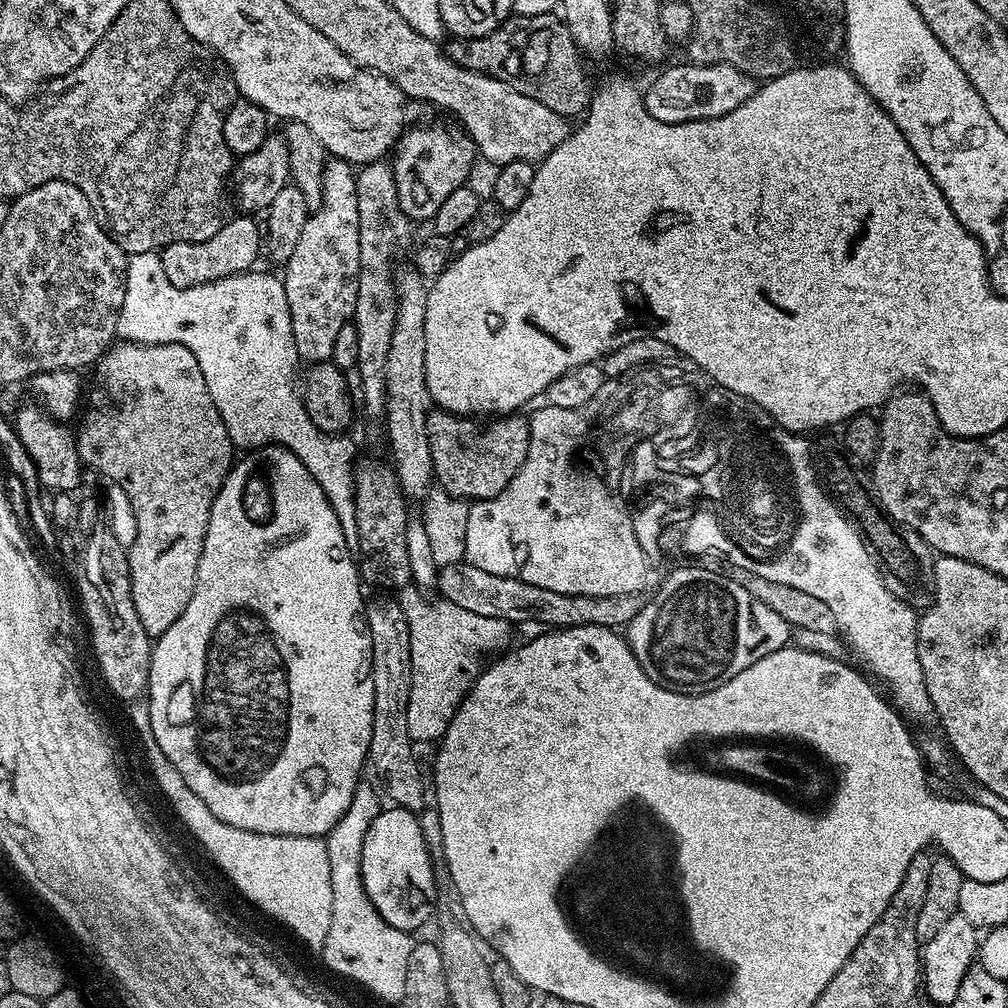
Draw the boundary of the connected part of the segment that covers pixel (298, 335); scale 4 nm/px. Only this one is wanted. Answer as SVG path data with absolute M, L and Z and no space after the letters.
M332 158L322 170L322 202L306 218L306 226L302 226L302 235L298 237L298 246L294 246L294 254L290 254L288 263L282 268L286 302L290 306L290 322L294 330L294 346L301 361L331 361L338 330L342 330L342 326L349 324L356 315L359 273L360 223L356 172L347 160Z

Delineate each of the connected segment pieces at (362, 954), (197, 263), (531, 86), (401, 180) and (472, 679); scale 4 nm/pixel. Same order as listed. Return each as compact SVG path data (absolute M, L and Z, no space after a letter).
M361 786L357 788L346 814L328 831L326 839L332 867L335 912L326 941L327 947L332 947L332 958L326 959L324 964L336 972L348 972L349 978L357 980L356 984L361 989L369 988L384 1000L400 1002L406 994L414 940L407 931L396 929L384 920L365 892L364 873L361 871L363 846L371 824L381 811L382 804L375 790Z
M236 214L214 234L214 238L206 238L206 242L174 242L167 244L159 253L162 270L166 270L166 278L179 288L189 288L195 284L205 284L210 280L226 278L239 272L249 271L252 264L262 256L262 228L255 224L248 214Z
M513 14L490 34L479 36L473 40L452 38L449 41L449 44L446 44L446 51L449 58L456 64L498 78L514 90L550 106L555 112L561 112L564 116L570 118L580 111L583 113L592 103L594 88L593 85L588 85L588 72L584 69L583 60L585 57L582 55L582 49L570 34L568 25L559 15L517 16Z
M420 124L417 128L409 127L400 137L394 152L394 171L400 209L409 221L435 221L438 206L442 206L454 190L469 183L468 175L472 172L472 163L478 160L478 149L471 139L461 136L455 136L450 129L439 128L436 124Z
M406 598L400 600L410 626L412 689L408 699L407 718L410 734L416 742L436 742L444 737L461 702L480 676L485 663L484 655L507 649L508 639L514 630L507 620L480 617L450 600L435 599L420 600L417 604L411 604Z

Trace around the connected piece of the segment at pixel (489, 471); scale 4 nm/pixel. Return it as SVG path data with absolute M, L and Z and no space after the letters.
M432 410L428 413L428 441L432 455L432 470L439 485L455 496L463 496L469 502L494 498L516 477L530 450L529 417L524 414L509 414L495 418L480 419L460 416L456 412Z

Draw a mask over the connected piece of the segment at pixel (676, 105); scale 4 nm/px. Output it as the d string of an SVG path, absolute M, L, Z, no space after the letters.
M683 62L668 68L643 93L646 110L658 122L681 124L691 120L709 120L730 114L756 93L757 81L732 64Z

